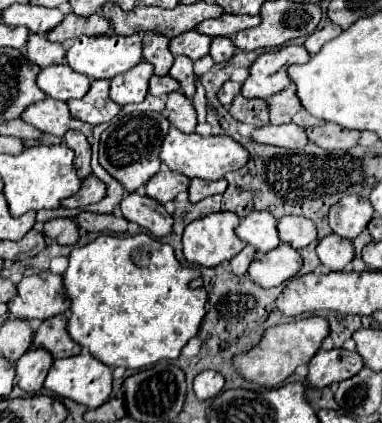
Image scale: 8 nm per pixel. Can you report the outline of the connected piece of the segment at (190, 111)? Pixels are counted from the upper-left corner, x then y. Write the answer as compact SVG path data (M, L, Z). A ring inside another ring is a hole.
M172 92L166 98L168 120L172 126L182 130L184 134L192 134L196 130L196 110L192 100L188 100L182 92Z

